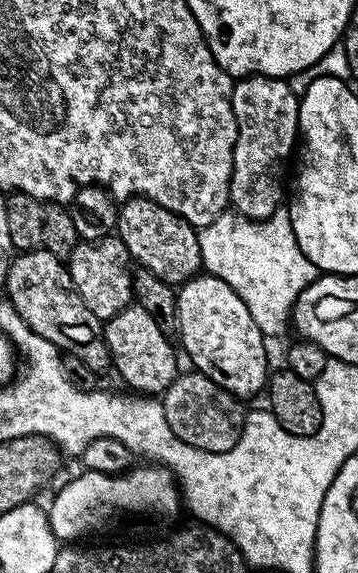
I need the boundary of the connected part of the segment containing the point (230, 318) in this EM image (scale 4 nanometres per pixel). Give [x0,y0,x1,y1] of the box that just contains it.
[177,275,272,399]

